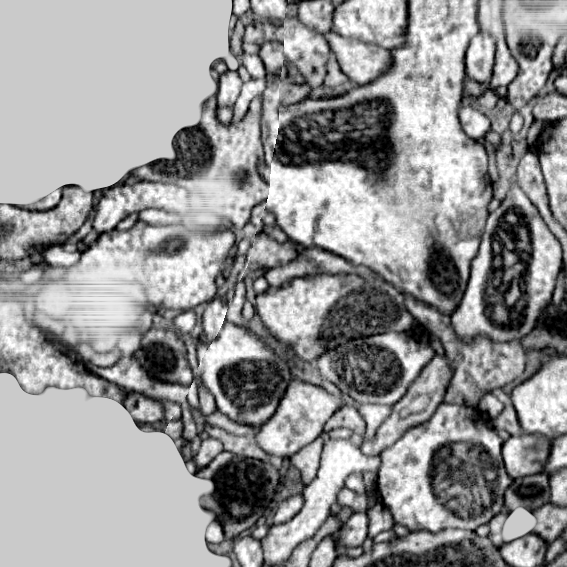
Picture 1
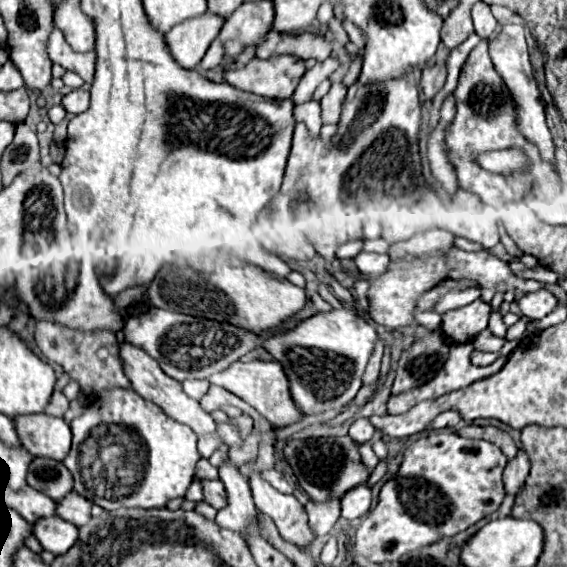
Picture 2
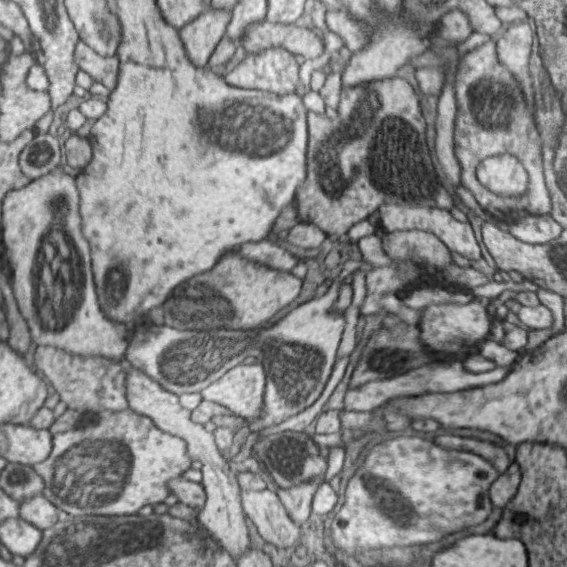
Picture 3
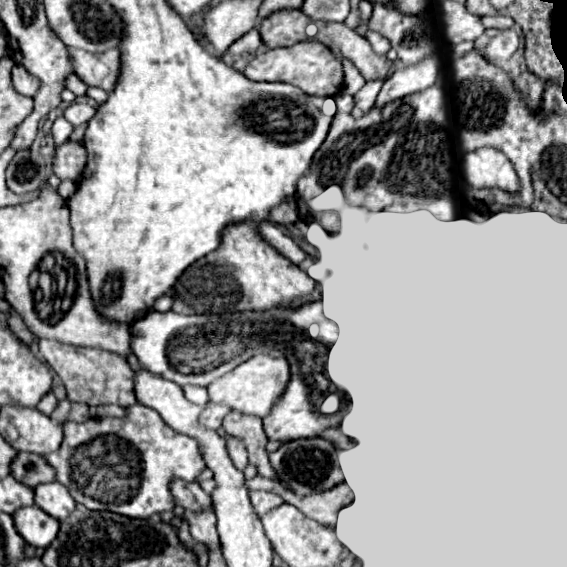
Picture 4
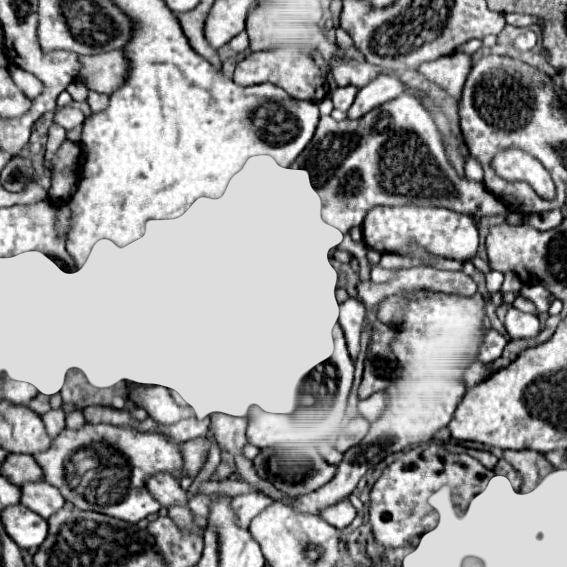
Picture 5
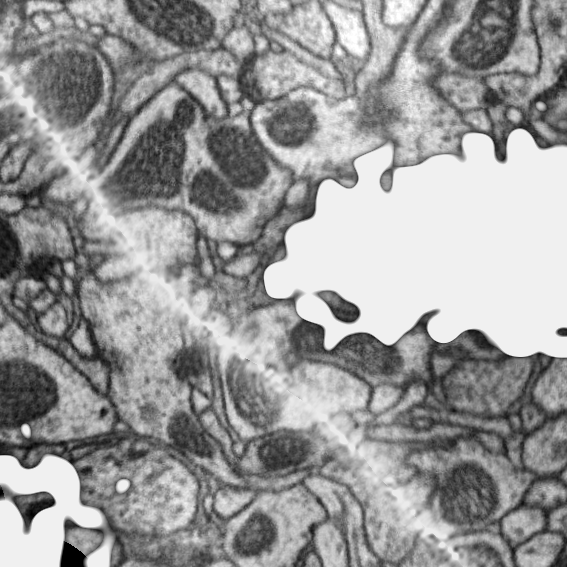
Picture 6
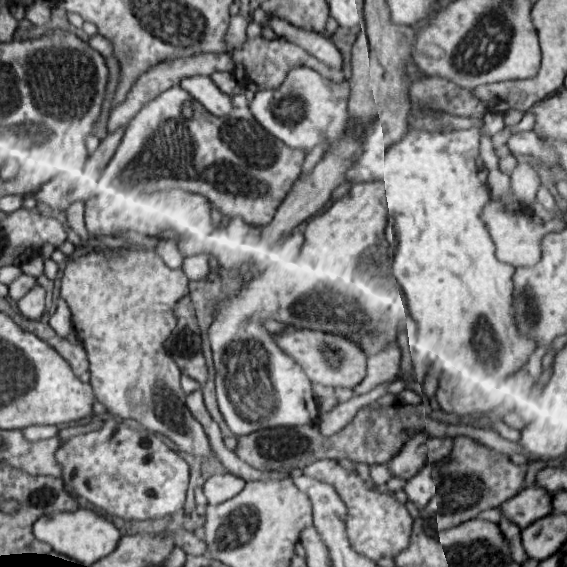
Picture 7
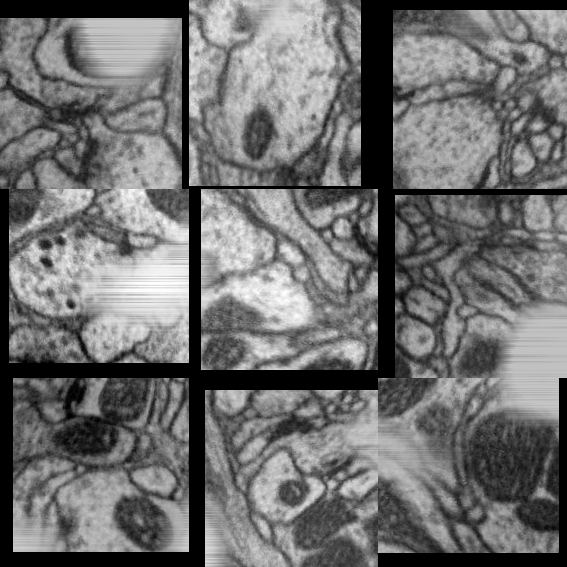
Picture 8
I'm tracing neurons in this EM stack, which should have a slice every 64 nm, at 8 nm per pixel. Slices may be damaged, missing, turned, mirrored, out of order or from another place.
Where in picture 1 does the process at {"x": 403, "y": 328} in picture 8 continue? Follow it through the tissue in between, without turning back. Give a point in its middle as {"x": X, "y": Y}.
{"x": 526, "y": 552}

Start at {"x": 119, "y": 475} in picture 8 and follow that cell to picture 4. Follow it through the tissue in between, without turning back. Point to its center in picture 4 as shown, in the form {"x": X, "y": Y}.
{"x": 308, "y": 548}

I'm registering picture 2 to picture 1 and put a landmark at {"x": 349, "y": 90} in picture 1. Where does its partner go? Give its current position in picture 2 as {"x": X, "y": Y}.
{"x": 194, "y": 79}

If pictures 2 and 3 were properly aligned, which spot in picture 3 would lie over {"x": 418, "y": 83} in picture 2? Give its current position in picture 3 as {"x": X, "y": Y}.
{"x": 413, "y": 76}

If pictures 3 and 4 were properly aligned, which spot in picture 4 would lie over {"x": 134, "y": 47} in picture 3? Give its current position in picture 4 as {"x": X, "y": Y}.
{"x": 131, "y": 42}

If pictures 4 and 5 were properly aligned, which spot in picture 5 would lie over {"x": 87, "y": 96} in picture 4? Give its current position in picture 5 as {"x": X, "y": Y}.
{"x": 82, "y": 97}

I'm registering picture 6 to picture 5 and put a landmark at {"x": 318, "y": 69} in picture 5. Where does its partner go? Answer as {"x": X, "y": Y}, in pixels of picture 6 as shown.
{"x": 259, "y": 64}

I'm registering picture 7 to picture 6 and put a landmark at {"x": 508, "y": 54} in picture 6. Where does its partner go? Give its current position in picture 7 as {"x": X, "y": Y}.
{"x": 511, "y": 57}

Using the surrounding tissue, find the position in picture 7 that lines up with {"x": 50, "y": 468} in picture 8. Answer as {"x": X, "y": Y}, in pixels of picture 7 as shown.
{"x": 324, "y": 476}

